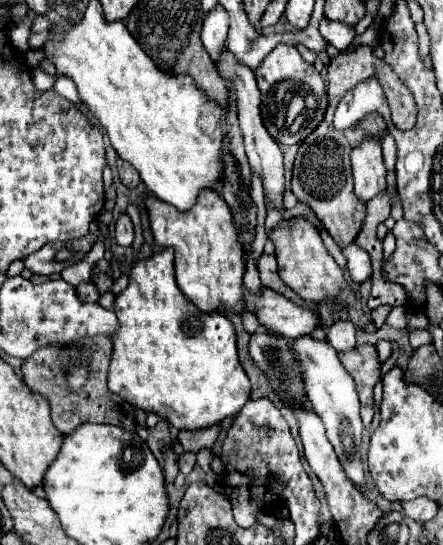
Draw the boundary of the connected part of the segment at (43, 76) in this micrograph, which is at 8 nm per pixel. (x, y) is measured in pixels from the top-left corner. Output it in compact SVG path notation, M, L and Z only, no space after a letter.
M34 68L34 70L32 70L32 82L34 82L36 90L44 92L44 90L50 90L50 88L54 86L54 82L56 82L56 76L50 76L50 74L42 72L40 68Z

